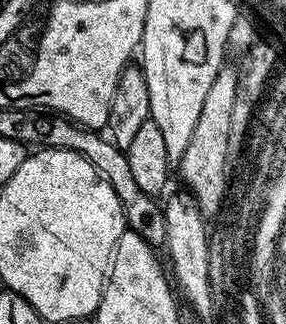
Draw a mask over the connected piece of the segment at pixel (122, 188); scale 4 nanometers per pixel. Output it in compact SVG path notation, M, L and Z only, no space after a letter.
M62 116L55 117L55 119L51 126L46 126L42 130L43 136L50 141L47 143L54 148L74 150L78 154L83 154L98 169L98 173L110 181L116 196L124 203L129 229L135 234L142 235L151 246L161 247L166 241L166 211L159 203L158 206L154 203L157 202L155 195L146 194L140 188L140 184L132 180L132 172L128 168L125 150L121 150L109 137L101 138L103 135L99 131L75 124Z

